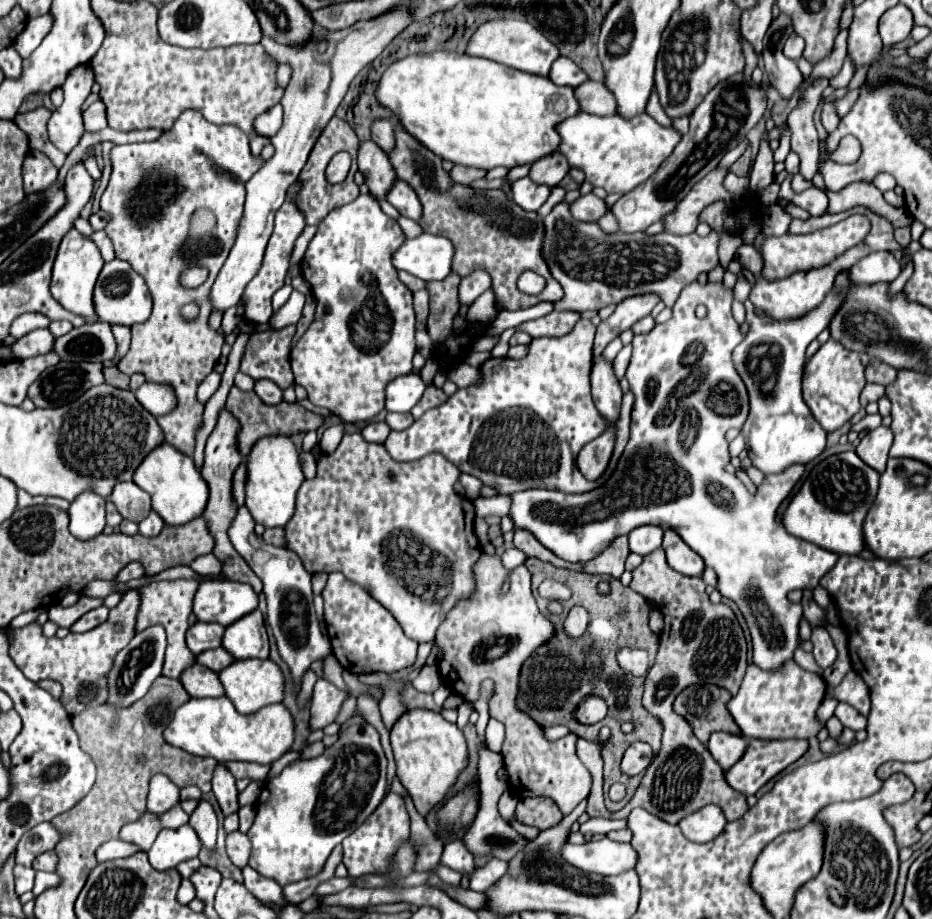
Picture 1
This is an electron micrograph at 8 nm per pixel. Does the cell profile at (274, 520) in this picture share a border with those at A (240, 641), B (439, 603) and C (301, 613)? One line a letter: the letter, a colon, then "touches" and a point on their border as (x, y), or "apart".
A: apart
B: touches (294, 505)
C: touches (250, 513)

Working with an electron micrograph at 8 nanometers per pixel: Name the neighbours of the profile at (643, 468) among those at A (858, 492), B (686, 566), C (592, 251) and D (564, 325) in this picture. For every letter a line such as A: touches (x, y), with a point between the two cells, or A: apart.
A: touches (805, 540)
B: touches (687, 544)
C: touches (682, 290)
D: apart

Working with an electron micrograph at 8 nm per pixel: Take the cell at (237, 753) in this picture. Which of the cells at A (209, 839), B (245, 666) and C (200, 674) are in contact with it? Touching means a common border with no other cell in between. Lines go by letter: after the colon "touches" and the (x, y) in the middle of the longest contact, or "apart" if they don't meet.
A: apart
B: touches (248, 713)
C: touches (207, 697)

